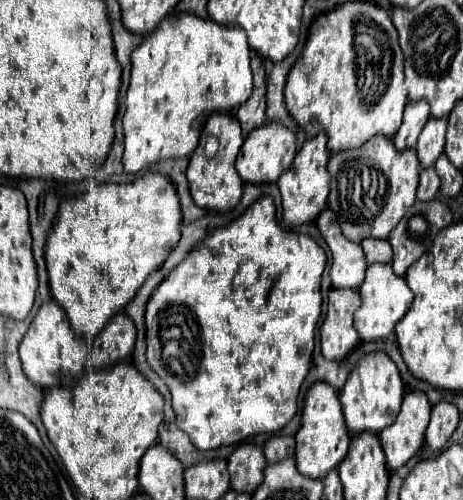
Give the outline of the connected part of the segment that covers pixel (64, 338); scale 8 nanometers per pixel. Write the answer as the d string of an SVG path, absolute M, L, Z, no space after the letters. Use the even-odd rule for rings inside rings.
M54 302L42 304L38 314L34 316L26 336L20 342L20 360L26 376L42 388L58 386L58 384L74 384L78 376L84 370L86 356L90 354L90 348L82 336L78 336L68 322L66 312Z

